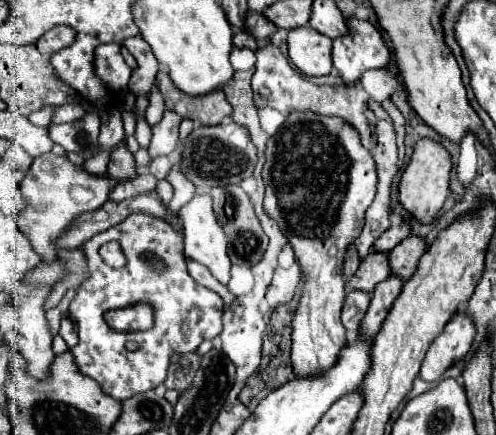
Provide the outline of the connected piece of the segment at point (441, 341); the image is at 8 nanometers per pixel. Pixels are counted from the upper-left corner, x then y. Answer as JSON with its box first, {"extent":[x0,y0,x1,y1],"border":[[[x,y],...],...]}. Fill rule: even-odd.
{"extent":[420,314,474,382],"border":[[[456,314],[434,338],[420,368],[420,378],[436,382],[458,360],[462,360],[474,342],[474,322],[466,314]]]}

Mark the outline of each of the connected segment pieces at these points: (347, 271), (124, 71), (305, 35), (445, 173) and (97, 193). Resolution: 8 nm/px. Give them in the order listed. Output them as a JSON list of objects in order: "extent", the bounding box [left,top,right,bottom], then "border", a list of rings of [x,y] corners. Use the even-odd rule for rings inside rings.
[{"extent":[342,244,358,278],"border":[[[350,244],[350,248],[346,250],[346,256],[344,256],[344,266],[342,266],[342,274],[346,278],[350,278],[358,268],[358,254],[356,254],[356,248],[354,244]]]},{"extent":[96,44,132,92],"border":[[[100,44],[96,48],[96,74],[100,80],[104,80],[110,88],[116,92],[126,92],[128,90],[128,80],[132,74],[132,68],[124,62],[122,54],[122,44]]]},{"extent":[288,26,332,76],"border":[[[312,26],[290,30],[288,54],[306,76],[326,76],[332,72],[332,40]]]},{"extent":[398,140,452,224],"border":[[[418,140],[412,160],[410,160],[408,168],[402,172],[402,178],[398,184],[398,196],[400,196],[402,208],[408,214],[412,214],[416,220],[420,220],[422,224],[432,224],[448,196],[450,170],[452,170],[452,162],[450,162],[450,154],[446,152],[444,146],[440,146],[438,142],[432,142],[432,140]]]},{"extent":[18,152,116,262],"border":[[[48,152],[40,158],[34,158],[30,172],[22,182],[22,192],[28,200],[28,206],[26,212],[18,218],[18,226],[22,232],[26,232],[26,236],[34,244],[34,250],[38,250],[38,254],[44,256],[44,262],[52,262],[58,254],[54,246],[54,238],[60,232],[64,232],[72,224],[72,220],[82,212],[100,208],[108,200],[110,188],[114,184],[116,180],[112,180],[110,176],[104,178],[88,176],[82,170],[82,166],[74,166],[66,156],[56,156]],[[72,190],[80,190],[80,198],[74,196]]]}]

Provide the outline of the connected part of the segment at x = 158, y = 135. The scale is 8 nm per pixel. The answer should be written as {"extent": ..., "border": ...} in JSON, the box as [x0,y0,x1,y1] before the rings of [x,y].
{"extent":[150,110,182,158],"border":[[[166,110],[162,122],[152,128],[152,142],[150,142],[150,154],[152,154],[152,158],[164,156],[164,154],[170,154],[170,152],[176,150],[180,120],[182,118],[178,114]]]}

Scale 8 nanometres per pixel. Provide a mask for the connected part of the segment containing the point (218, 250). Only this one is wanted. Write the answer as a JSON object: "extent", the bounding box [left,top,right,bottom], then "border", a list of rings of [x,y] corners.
{"extent":[180,194,230,284],"border":[[[196,194],[186,208],[180,212],[182,226],[184,226],[184,252],[188,258],[204,264],[210,268],[214,278],[222,284],[228,284],[230,280],[230,258],[226,252],[226,236],[222,232],[222,226],[216,222],[214,210],[212,210],[212,198],[208,194]]]}

